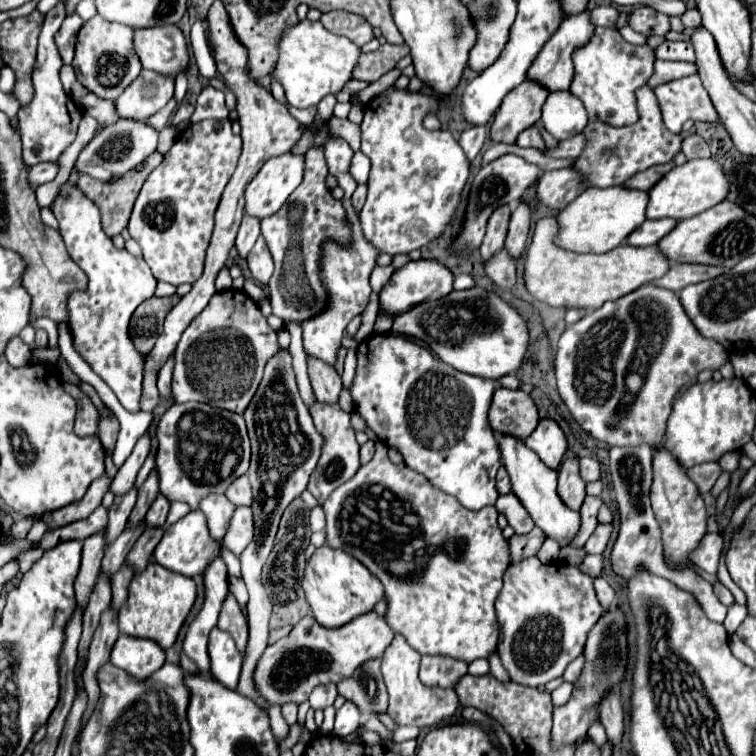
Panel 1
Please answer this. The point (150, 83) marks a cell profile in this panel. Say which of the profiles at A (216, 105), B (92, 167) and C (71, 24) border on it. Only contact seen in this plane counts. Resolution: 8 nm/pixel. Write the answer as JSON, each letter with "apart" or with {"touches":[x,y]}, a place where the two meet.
{"A":"apart","B":{"touches":[131,118]},"C":"apart"}

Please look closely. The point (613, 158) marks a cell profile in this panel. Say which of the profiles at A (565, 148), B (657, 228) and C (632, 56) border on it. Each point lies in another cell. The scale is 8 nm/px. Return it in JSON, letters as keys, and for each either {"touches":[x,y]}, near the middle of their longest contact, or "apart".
{"A":{"touches":[585,145]},"B":"apart","C":{"touches":[624,125]}}

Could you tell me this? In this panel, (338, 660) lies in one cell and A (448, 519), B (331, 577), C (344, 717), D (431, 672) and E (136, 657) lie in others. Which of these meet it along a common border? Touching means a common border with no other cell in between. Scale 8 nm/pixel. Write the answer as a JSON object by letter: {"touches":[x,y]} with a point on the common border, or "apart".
{"A":{"touches":[389,624]},"B":{"touches":[339,626]},"C":"apart","D":"apart","E":"apart"}

